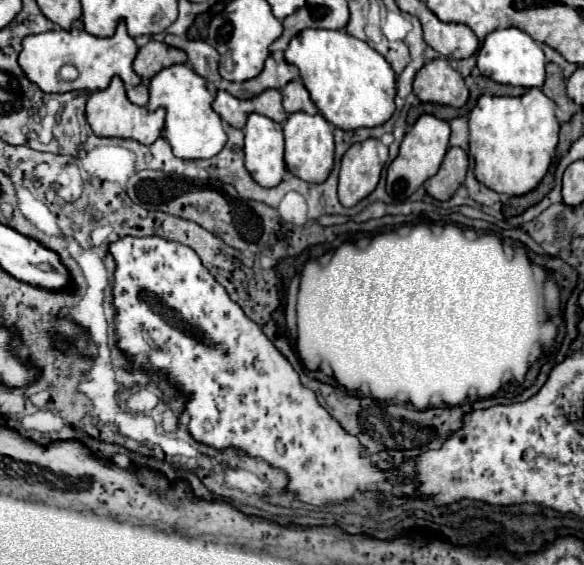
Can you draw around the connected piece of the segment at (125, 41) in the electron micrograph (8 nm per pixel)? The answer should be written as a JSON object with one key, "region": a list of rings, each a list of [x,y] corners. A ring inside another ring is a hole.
{"region":[[[76,20],[70,32],[50,30],[50,32],[26,36],[22,40],[22,52],[18,56],[18,64],[24,70],[26,78],[46,94],[64,94],[72,90],[84,90],[92,94],[96,90],[108,88],[108,82],[112,80],[112,76],[120,76],[124,86],[138,86],[140,78],[132,70],[132,60],[136,52],[138,48],[134,40],[128,36],[124,22],[118,24],[118,30],[112,38],[96,38],[84,30],[80,20]],[[64,64],[72,64],[78,68],[80,76],[74,82],[62,82],[58,78],[58,70]]]}

